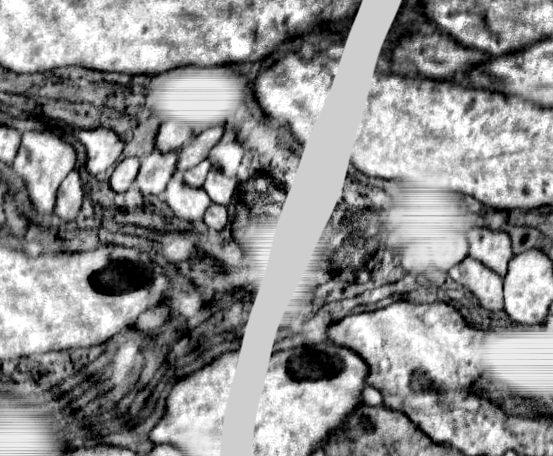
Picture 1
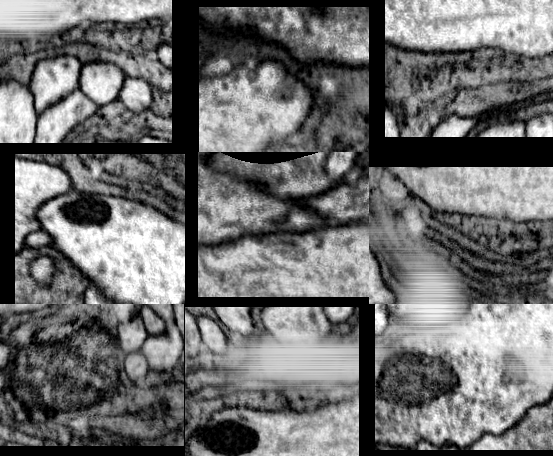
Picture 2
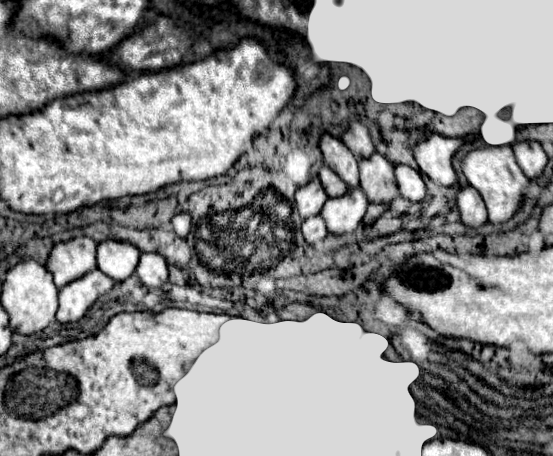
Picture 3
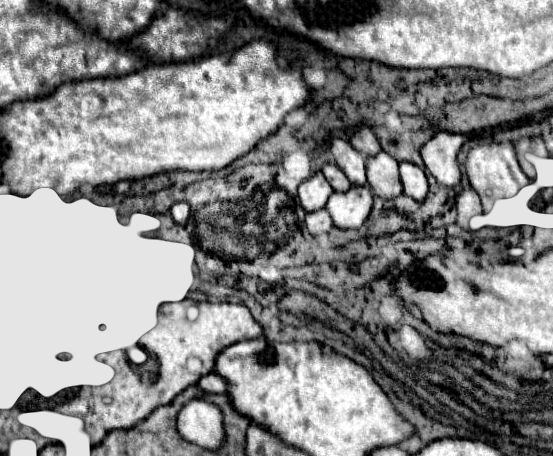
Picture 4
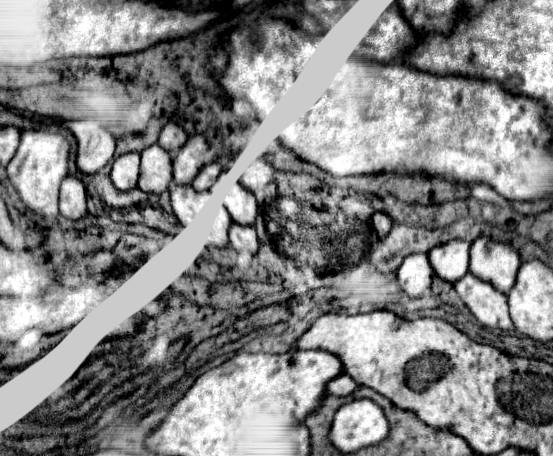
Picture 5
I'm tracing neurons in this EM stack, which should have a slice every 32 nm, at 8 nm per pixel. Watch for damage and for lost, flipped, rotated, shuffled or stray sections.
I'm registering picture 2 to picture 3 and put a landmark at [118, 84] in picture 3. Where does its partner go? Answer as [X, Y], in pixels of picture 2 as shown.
[327, 227]

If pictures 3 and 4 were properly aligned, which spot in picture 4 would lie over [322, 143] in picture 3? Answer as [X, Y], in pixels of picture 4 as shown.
[327, 143]

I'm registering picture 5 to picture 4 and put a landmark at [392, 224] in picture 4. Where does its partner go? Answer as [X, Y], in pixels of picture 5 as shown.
[151, 219]

